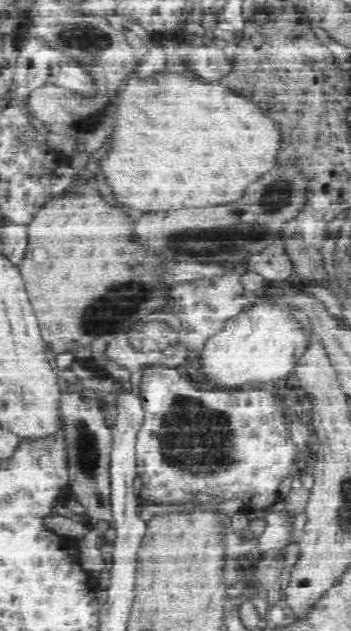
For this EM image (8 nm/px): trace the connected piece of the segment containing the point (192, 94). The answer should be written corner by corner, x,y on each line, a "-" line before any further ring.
176,72
172,73
158,73
144,79
144,83
138,78
132,79
128,83
128,87
124,89
122,93
122,99
120,99
120,109
118,109
120,117
118,117
118,125
116,125
116,145
112,149
112,153
102,161
102,167
106,171
106,177
108,177
108,183
114,187
114,193
116,197
124,203
124,205
130,205
130,207
136,207
136,209
142,209
142,211
168,211
168,209
180,209
180,207
206,207
206,205
222,205
222,203
232,203
236,199
240,199
244,195
244,189
248,185
252,185
254,181
260,179
260,175
264,175
266,171
270,171
274,165
276,165
276,157
278,157
278,151
282,147
282,133
280,129
276,129
276,121
274,116
272,119
268,117
268,113
263,111
263,108
256,105
254,101
250,101
248,97
240,95
240,93
234,93
230,87
226,87
224,84
218,82
208,82
205,80
197,80
184,78
178,75

